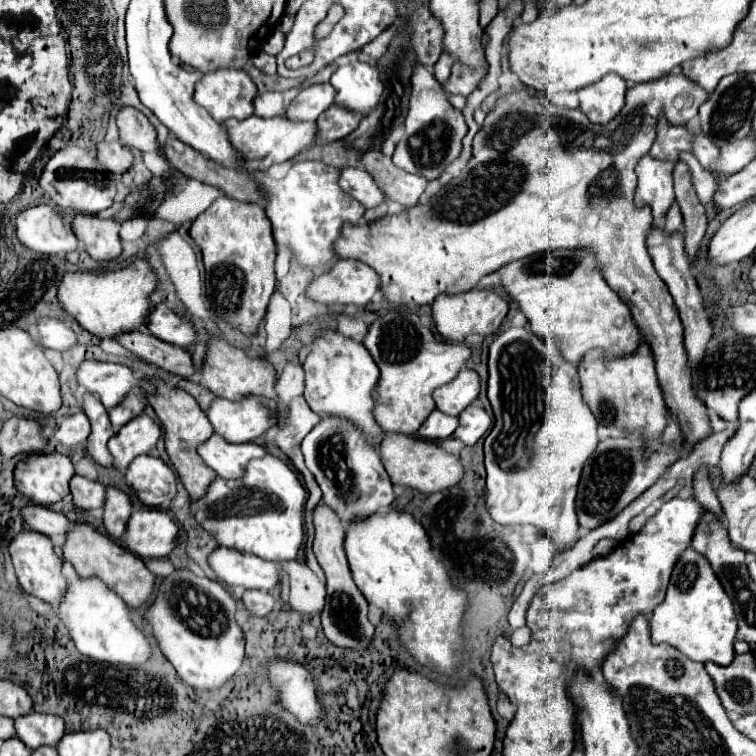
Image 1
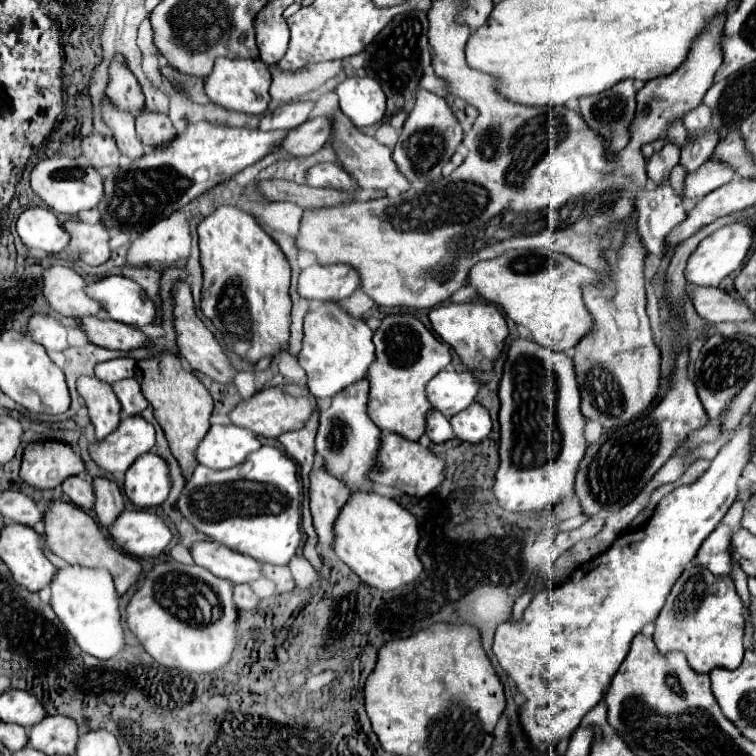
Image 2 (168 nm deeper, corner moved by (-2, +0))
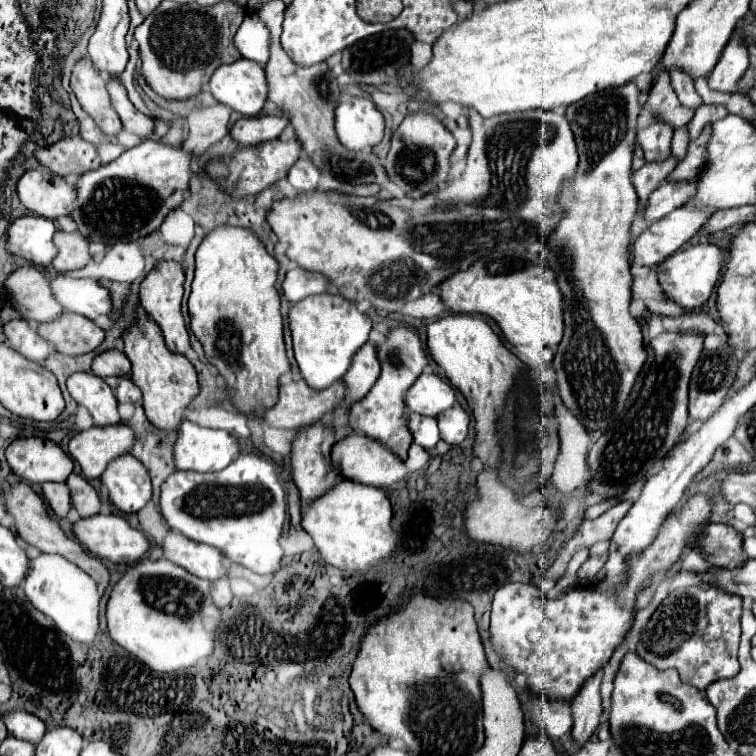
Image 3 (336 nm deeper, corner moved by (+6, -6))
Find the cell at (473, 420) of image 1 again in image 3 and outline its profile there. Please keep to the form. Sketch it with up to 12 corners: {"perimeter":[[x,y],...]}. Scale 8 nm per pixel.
{"perimeter":[[458,403],[436,417],[446,443],[466,439],[470,417]]}

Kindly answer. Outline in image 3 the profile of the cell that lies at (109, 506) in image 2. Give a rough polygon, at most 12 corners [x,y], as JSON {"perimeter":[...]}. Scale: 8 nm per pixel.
{"perimeter":[[70,475],[66,485],[80,517],[98,515],[98,491],[80,475]]}

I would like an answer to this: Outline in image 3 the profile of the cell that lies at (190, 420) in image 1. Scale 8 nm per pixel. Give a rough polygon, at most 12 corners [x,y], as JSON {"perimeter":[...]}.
{"perimeter":[[142,311],[122,337],[148,421],[178,433],[200,387]]}

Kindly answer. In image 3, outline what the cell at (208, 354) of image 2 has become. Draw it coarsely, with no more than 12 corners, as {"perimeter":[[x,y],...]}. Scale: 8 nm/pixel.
{"perimeter":[[158,263],[140,285],[140,305],[166,347],[192,347],[180,311],[184,271]]}

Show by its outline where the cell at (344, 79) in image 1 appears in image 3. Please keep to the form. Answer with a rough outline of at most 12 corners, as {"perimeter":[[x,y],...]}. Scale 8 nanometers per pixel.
{"perimeter":[[366,97],[336,105],[336,133],[350,151],[384,137]]}

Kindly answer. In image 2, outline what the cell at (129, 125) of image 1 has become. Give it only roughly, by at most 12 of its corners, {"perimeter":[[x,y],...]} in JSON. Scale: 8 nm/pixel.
{"perimeter":[[124,57],[108,67],[106,95],[130,113],[144,107],[138,79]]}

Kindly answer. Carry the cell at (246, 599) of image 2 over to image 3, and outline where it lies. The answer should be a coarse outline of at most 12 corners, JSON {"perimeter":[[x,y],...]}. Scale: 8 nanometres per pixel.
{"perimeter":[[230,581],[212,583],[212,599],[222,609],[230,605]]}

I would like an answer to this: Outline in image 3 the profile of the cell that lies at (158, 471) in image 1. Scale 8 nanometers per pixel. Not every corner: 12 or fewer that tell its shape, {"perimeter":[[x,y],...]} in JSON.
{"perimeter":[[114,459],[102,475],[110,501],[138,513],[152,499],[148,469]]}

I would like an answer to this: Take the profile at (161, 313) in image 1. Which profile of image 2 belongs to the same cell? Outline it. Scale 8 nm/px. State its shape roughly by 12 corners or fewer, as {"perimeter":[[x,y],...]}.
{"perimeter":[[122,275],[86,283],[104,317],[132,327],[154,321],[142,287]]}

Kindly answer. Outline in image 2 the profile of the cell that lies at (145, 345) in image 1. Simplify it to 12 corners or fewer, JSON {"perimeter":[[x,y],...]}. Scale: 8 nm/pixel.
{"perimeter":[[82,317],[88,341],[130,351],[146,335],[112,319]]}

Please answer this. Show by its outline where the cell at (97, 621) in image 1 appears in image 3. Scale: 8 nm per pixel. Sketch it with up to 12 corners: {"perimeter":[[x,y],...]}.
{"perimeter":[[60,555],[30,561],[22,589],[76,643],[94,645],[100,593]]}

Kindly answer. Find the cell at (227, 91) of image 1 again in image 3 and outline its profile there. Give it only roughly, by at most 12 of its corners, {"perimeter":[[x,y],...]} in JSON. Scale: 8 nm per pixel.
{"perimeter":[[220,65],[208,85],[218,103],[256,117],[268,95],[264,67]]}

